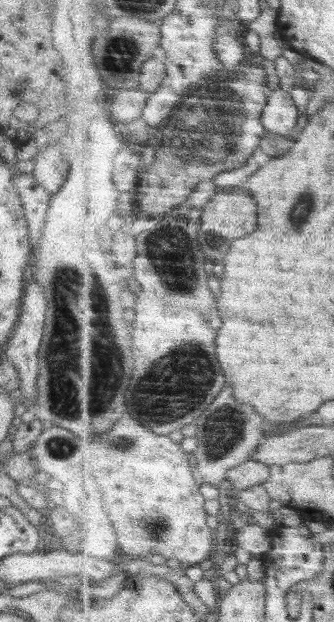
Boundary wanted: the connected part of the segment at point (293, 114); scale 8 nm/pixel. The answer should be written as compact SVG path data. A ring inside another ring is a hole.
M280 87L271 93L262 123L267 131L290 137L290 133L298 129L300 115L299 105L294 101L291 92Z

